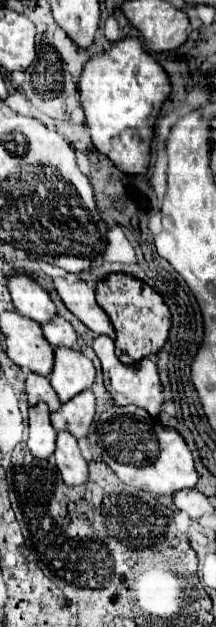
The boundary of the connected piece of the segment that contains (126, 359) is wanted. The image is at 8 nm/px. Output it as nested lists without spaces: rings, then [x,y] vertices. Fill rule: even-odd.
[[[109,274],[97,282],[97,302],[111,318],[115,328],[115,354],[123,364],[135,364],[163,348],[171,328],[171,314],[151,286],[129,274]]]

